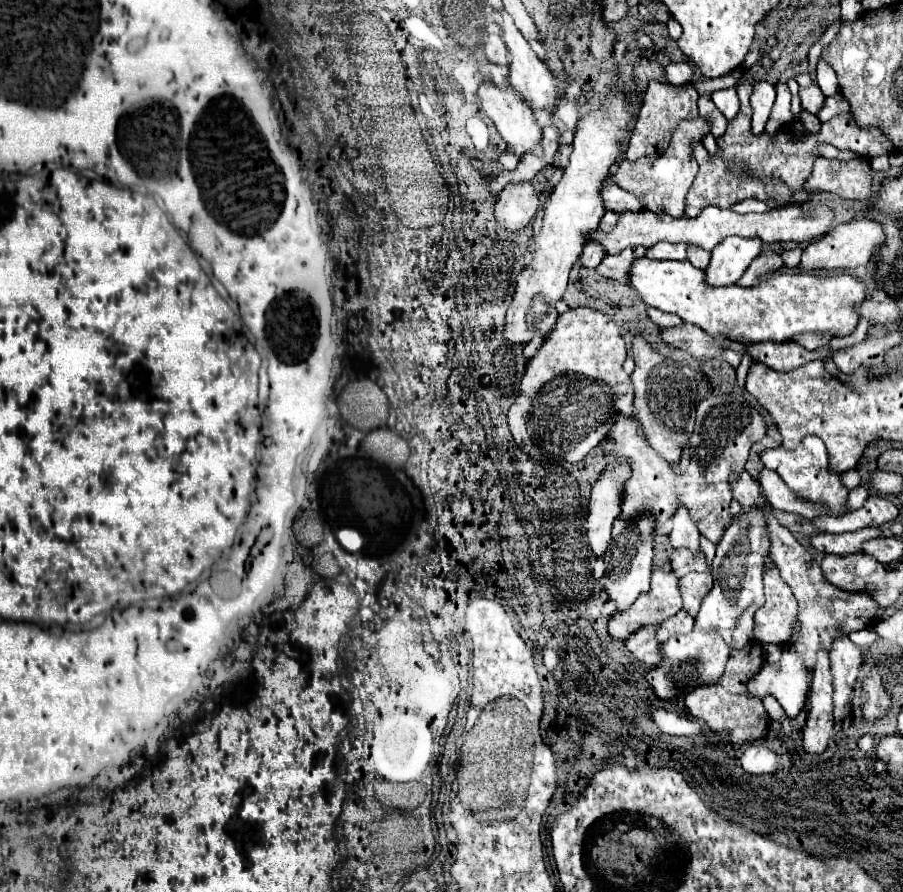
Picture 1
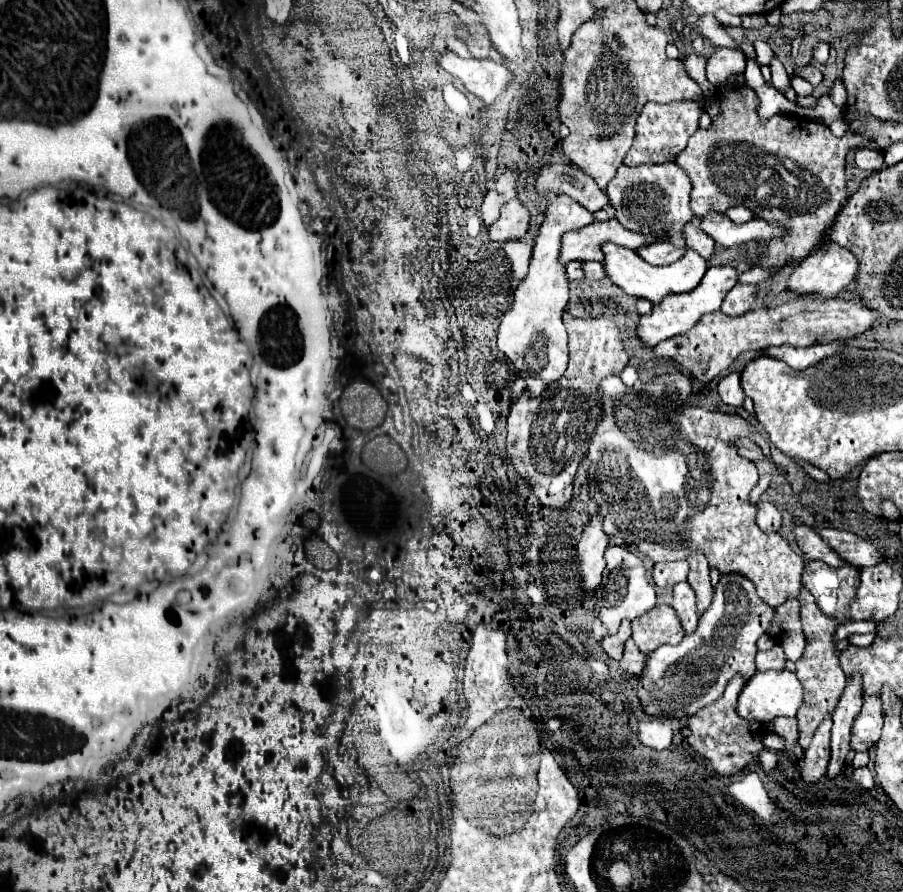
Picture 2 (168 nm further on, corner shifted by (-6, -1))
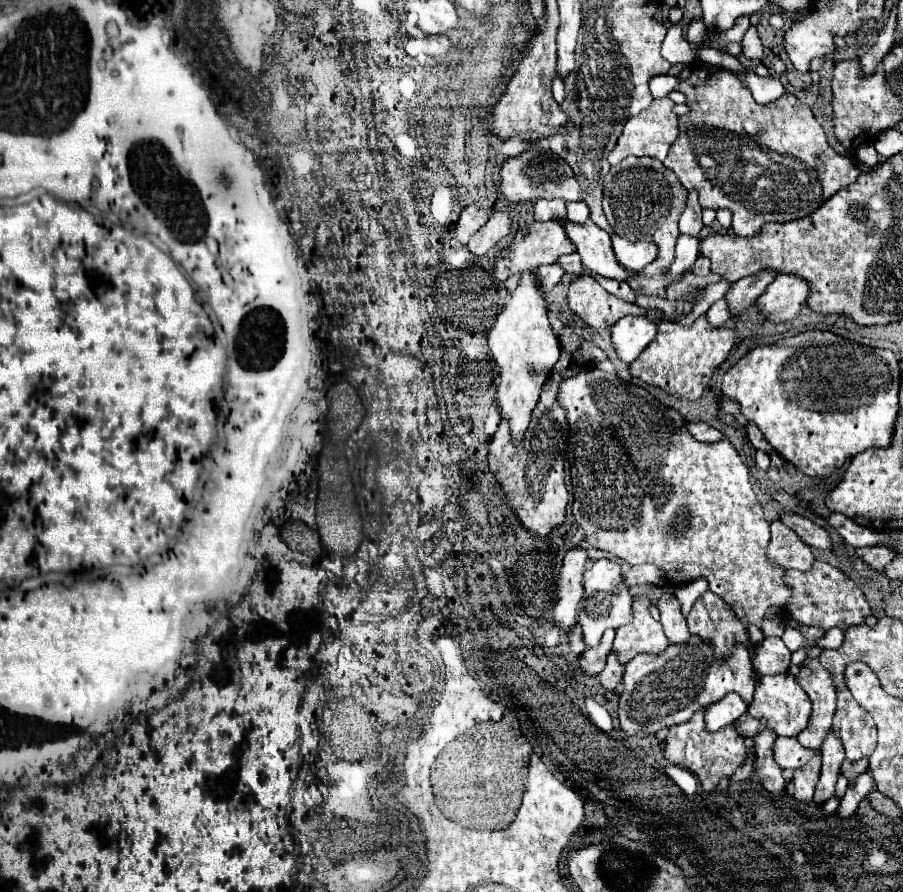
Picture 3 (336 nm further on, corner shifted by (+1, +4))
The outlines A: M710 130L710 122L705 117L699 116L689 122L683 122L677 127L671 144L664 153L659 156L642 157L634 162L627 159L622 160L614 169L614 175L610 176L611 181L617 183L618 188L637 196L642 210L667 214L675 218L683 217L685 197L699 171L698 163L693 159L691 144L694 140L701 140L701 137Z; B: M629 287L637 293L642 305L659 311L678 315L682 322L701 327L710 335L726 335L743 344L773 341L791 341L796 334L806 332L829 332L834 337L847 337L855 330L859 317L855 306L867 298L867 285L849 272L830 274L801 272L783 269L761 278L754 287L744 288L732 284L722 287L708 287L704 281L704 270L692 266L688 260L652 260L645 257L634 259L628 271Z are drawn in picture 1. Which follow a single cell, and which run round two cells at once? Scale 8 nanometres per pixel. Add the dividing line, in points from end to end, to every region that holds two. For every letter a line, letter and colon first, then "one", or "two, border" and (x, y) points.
A: one
B: one

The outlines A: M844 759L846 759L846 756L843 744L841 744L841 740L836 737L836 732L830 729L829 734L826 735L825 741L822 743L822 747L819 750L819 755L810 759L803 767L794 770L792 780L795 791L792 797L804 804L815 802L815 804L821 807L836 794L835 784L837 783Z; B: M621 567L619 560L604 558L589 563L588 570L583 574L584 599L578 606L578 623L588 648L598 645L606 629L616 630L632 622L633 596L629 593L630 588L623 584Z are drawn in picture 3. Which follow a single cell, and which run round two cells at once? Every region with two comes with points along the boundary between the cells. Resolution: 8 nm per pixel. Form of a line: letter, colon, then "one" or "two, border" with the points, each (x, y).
A: two, border (819, 755), (821, 756), (821, 765), (817, 782), (814, 786), (813, 801)
B: one

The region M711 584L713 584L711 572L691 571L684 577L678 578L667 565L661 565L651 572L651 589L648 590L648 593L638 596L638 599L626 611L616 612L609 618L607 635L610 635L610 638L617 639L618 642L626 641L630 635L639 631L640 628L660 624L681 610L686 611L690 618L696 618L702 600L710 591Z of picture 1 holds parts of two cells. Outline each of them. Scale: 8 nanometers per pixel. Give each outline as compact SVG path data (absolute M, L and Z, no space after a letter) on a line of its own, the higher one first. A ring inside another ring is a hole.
M661 565L651 572L651 589L648 590L648 593L638 596L638 599L626 611L616 612L609 618L607 635L610 635L610 638L617 639L618 642L626 641L630 635L639 631L640 628L660 624L681 610L683 610L683 601L679 594L678 577L667 565Z
M691 571L678 578L679 594L682 596L683 611L686 611L690 618L696 618L701 607L702 600L710 591L713 584L711 572Z

